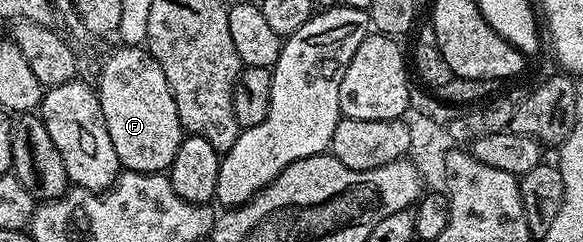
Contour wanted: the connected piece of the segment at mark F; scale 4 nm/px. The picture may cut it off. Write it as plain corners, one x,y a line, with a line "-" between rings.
120,45
117,48
100,71
98,86
102,117
106,117
110,141
114,141
114,153
118,153
121,168
167,172
174,161
174,153
180,148
182,128
166,73
162,73
162,65
158,65
143,46

